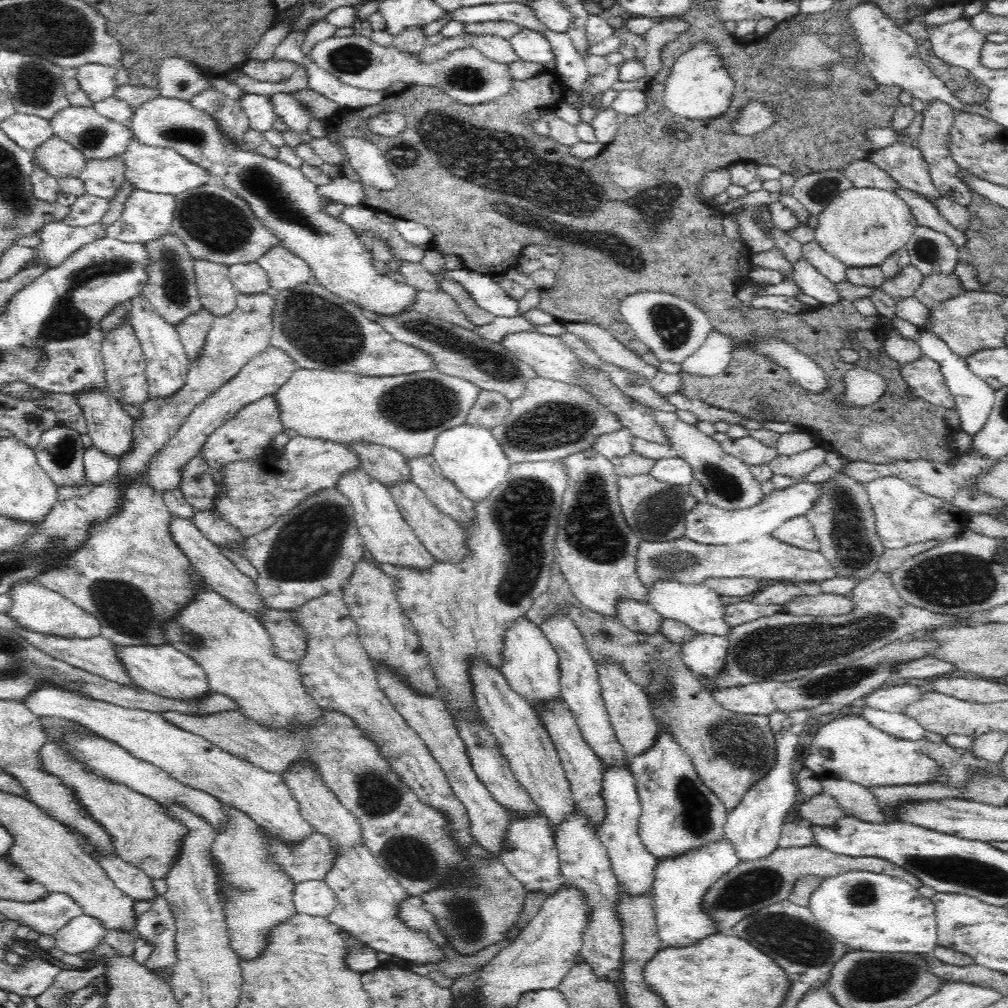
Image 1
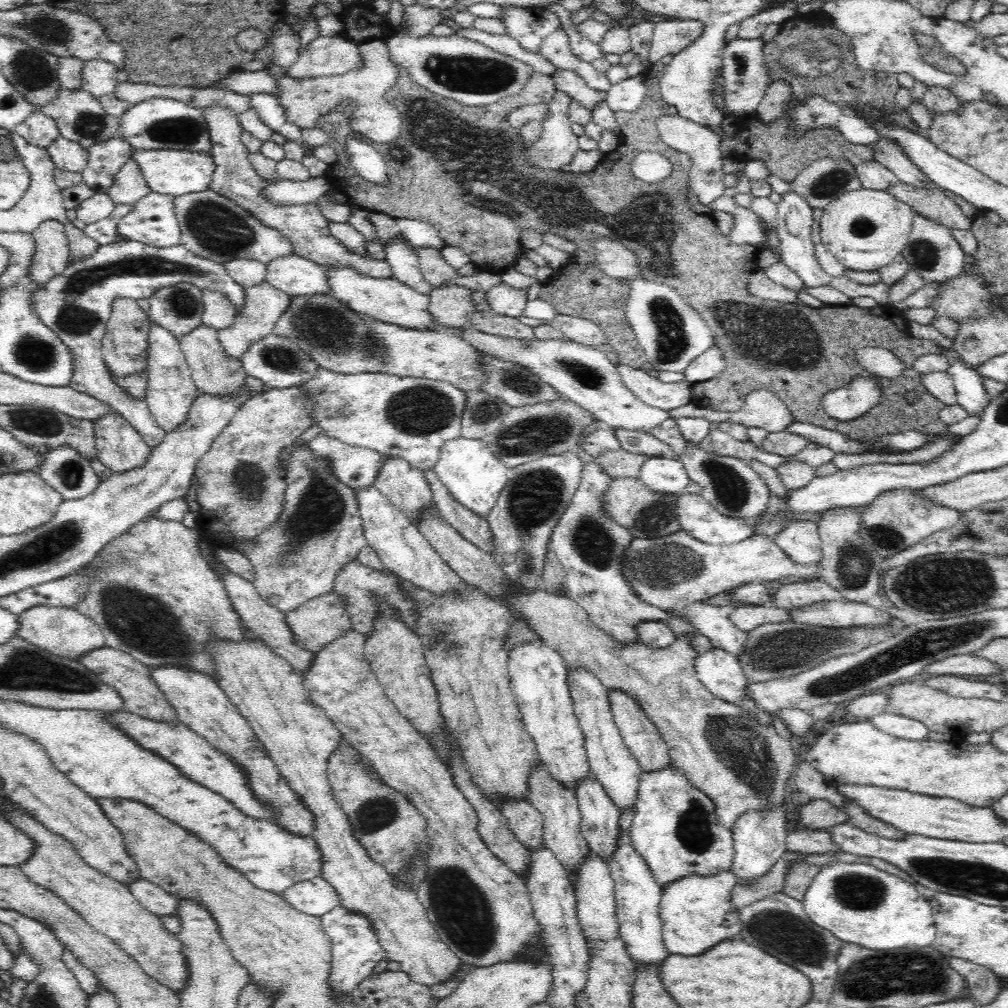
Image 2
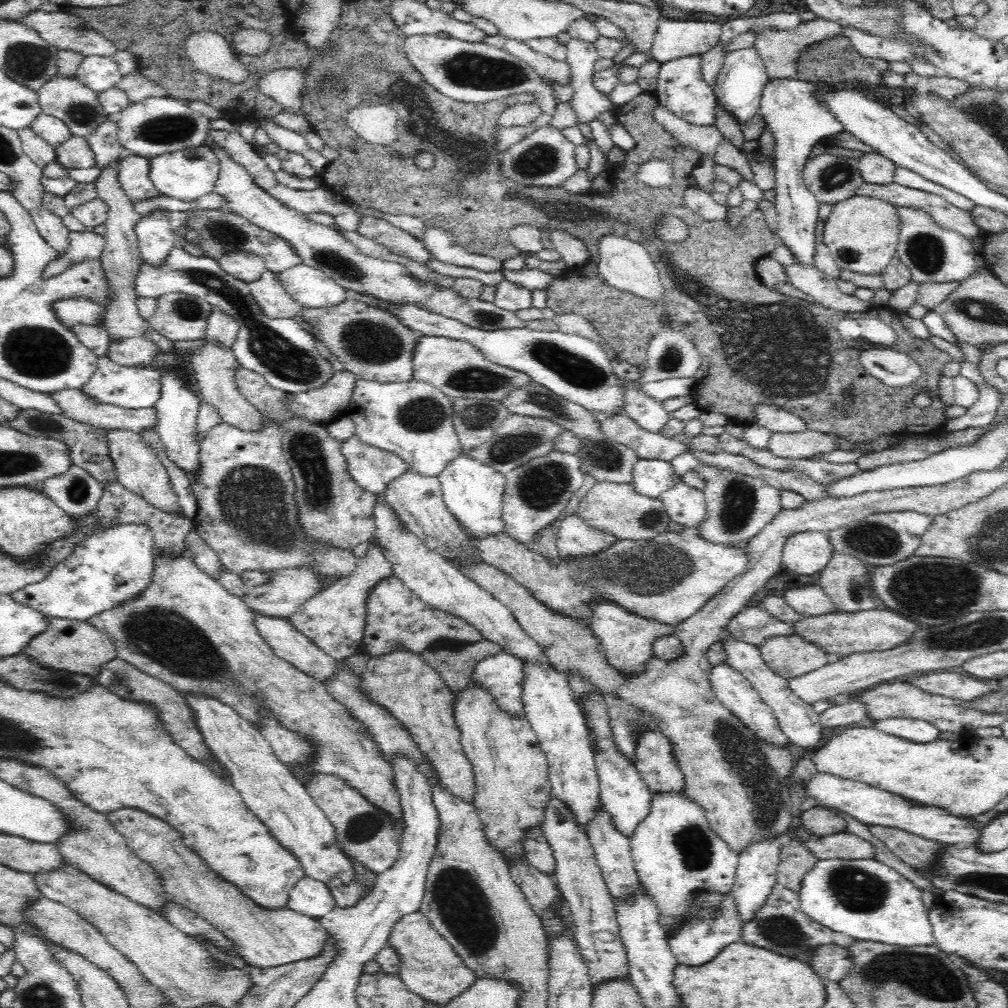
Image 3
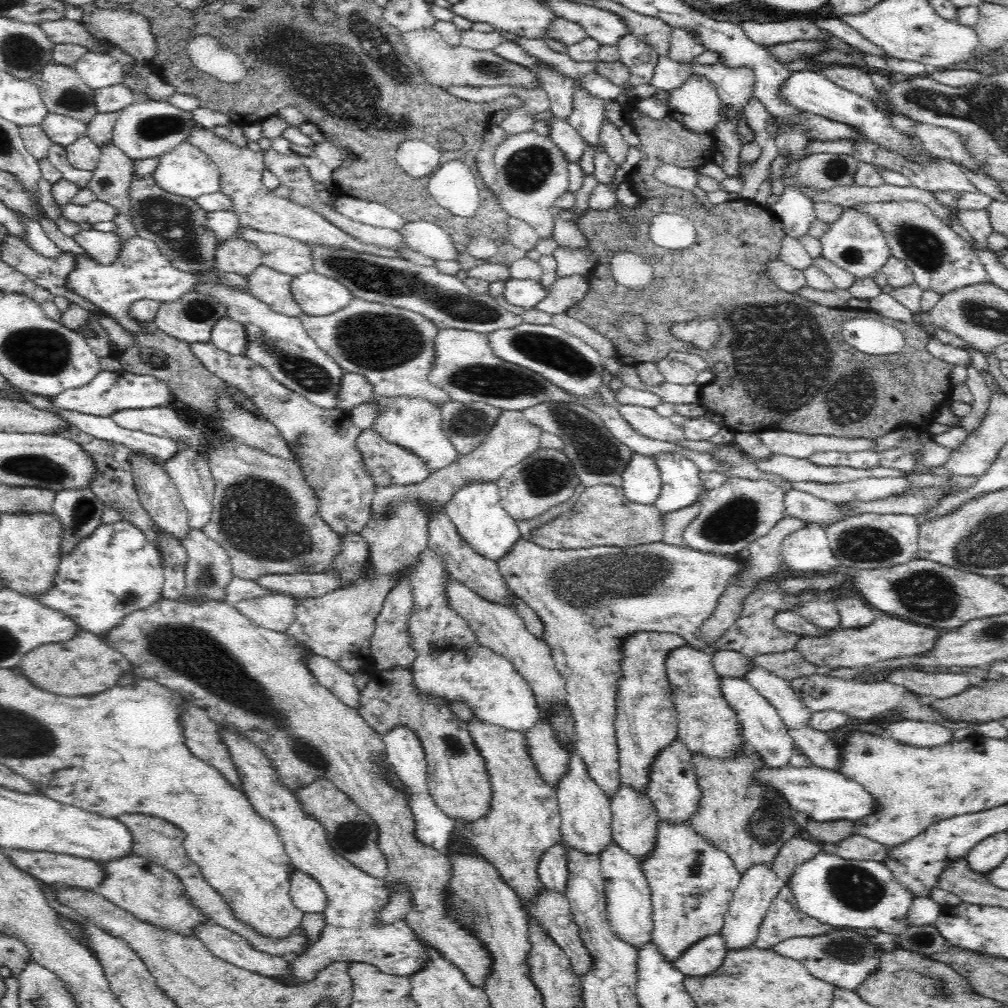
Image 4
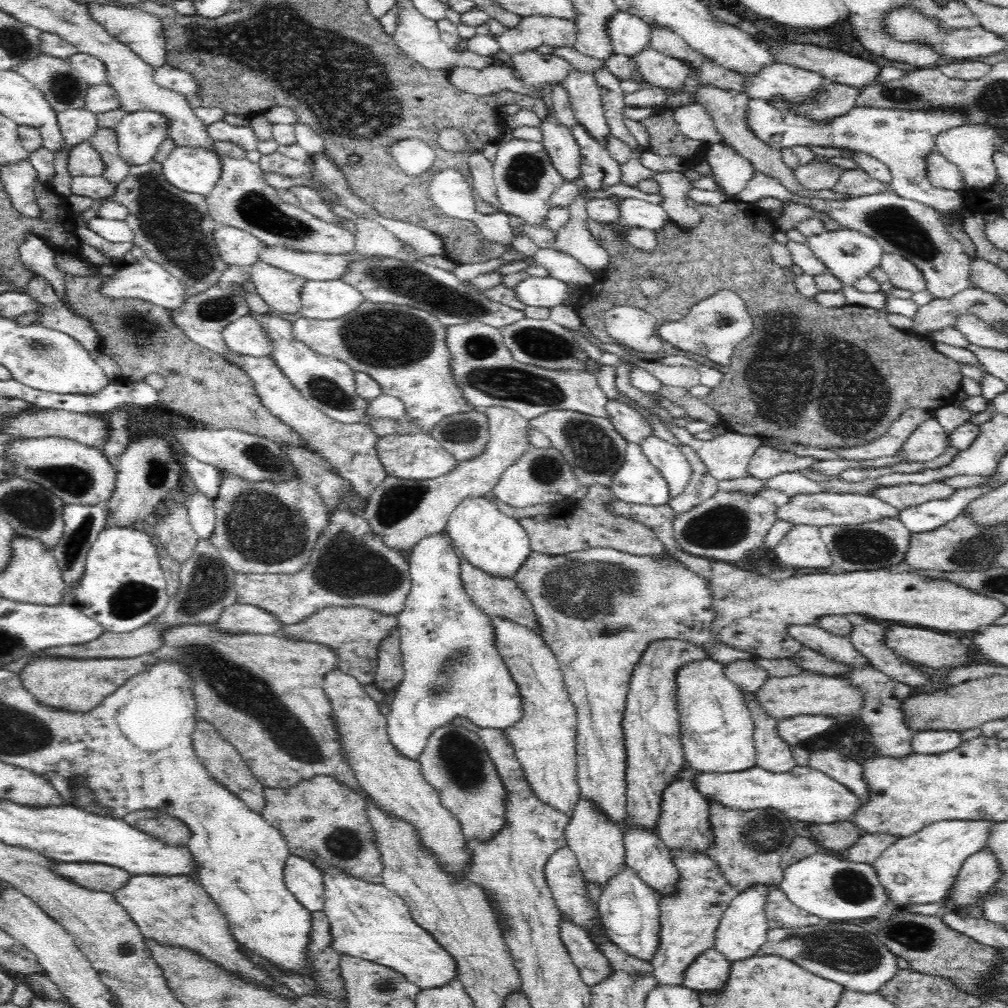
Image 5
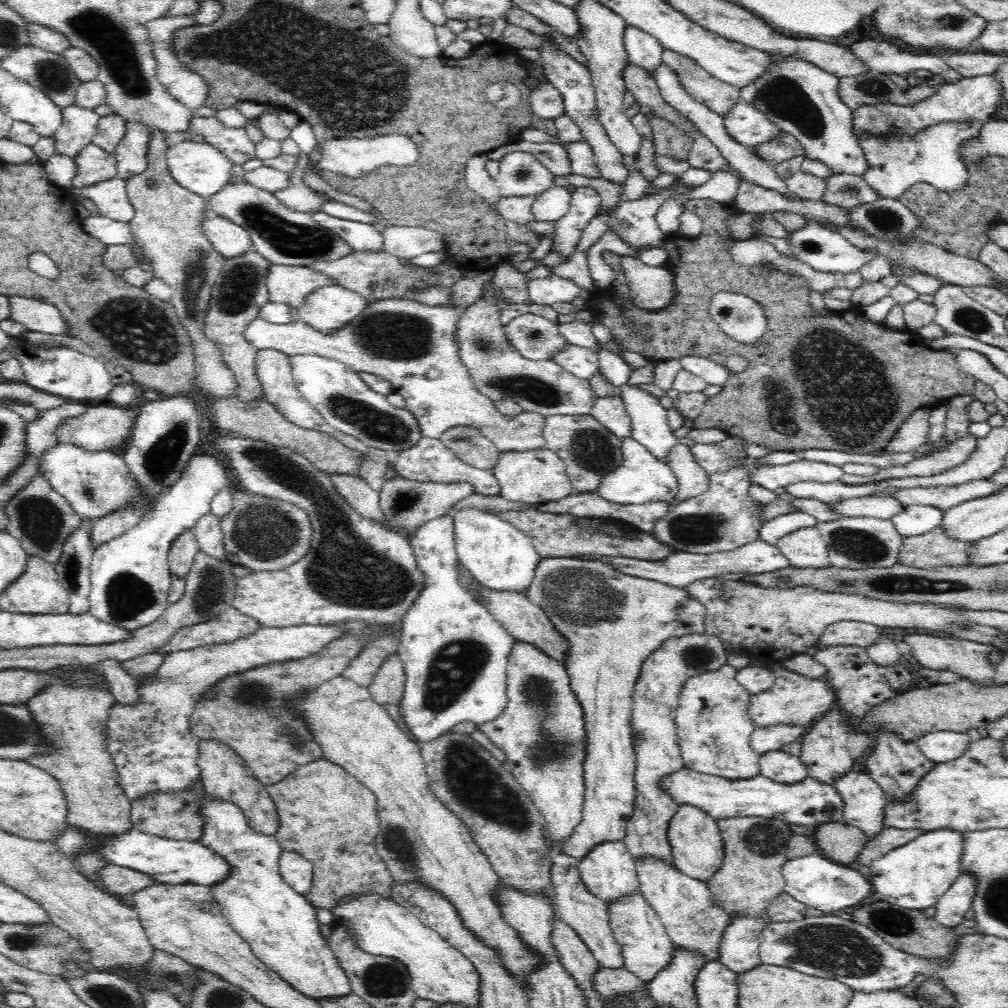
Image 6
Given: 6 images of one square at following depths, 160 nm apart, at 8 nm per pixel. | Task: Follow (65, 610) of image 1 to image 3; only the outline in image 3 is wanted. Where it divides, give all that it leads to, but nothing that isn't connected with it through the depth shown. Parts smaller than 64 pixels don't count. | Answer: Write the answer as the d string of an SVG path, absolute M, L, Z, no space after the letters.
M47 616L47 623L48 626L40 634L33 636L23 650L26 655L44 667L62 669L98 679L103 664L117 657L117 650L112 641L104 637L104 633L88 621Z

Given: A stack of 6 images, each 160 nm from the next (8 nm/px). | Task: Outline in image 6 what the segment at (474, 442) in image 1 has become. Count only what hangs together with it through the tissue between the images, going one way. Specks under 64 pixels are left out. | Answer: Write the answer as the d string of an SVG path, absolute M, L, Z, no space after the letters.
M475 508L454 511L455 549L459 562L482 586L495 592L523 592L535 577L541 556L536 552L530 537L516 526L502 520L496 513Z

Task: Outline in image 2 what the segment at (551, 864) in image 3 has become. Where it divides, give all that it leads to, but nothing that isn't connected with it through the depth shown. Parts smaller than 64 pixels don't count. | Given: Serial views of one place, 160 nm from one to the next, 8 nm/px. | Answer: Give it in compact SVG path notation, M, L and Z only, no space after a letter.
M506 799L501 802L501 811L507 818L508 827L516 839L529 851L539 849L543 842L544 817L526 799Z

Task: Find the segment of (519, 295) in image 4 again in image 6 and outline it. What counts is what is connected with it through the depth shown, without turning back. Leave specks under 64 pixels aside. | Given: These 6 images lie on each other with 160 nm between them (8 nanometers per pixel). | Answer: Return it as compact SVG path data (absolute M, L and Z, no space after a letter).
M555 274L527 282L529 300L534 304L551 305L560 302L572 302L580 296L581 289L571 280Z

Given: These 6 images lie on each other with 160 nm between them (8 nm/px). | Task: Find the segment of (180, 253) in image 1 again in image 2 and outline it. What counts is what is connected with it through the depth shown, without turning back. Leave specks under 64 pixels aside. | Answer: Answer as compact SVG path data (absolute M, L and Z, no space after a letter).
M188 282L162 287L149 296L148 317L170 331L174 337L187 335L202 323L202 289Z

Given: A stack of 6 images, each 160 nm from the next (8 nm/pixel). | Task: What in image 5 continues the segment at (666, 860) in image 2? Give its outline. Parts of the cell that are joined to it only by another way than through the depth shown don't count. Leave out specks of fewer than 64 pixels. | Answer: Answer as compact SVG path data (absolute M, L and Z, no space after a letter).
M679 848L671 850L671 857L681 877L675 884L676 893L659 896L660 948L650 964L658 983L682 985L686 968L690 968L702 952L714 948L716 929L724 911L741 892L728 883L720 871L720 865L706 852Z

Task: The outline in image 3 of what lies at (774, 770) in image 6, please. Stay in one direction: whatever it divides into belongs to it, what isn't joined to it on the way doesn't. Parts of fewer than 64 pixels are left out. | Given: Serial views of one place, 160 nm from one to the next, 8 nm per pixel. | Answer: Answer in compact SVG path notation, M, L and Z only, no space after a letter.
M727 662L720 663L712 665L708 678L720 702L726 708L730 709L732 714L738 717L758 738L772 745L778 745L778 747L792 747L790 746L790 740L782 733L777 716L764 700L762 700L760 693L754 689L742 672L737 671L736 668L732 667L732 665L729 665Z

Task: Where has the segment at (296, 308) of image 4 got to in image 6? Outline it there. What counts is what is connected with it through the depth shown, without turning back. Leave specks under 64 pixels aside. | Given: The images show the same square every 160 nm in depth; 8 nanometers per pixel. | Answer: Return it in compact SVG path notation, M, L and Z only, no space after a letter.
M274 263L268 267L265 283L270 301L287 304L297 309L316 288L335 284L334 280L310 267Z

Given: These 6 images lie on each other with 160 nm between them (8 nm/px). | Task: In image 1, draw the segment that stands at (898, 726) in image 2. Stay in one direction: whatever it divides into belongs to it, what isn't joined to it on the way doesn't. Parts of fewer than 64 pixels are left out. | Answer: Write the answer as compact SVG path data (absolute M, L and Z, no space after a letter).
M864 704L860 714L881 732L903 740L921 740L925 738L925 728L906 713L886 712Z

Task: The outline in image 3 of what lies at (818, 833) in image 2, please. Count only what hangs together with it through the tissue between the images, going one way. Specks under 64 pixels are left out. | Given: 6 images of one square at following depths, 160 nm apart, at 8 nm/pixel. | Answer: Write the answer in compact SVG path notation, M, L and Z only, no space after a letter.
M846 832L823 837L812 836L803 844L819 860L832 857L844 860L875 858L875 847L871 842Z

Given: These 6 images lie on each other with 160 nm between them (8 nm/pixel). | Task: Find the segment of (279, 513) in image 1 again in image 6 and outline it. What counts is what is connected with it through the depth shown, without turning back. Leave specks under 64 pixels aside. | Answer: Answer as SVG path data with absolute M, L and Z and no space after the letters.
M421 436L421 439L412 445L412 448L404 449L393 455L391 461L394 462L394 471L403 479L416 480L417 482L442 482L443 484L468 482L475 487L475 493L482 496L498 496L502 490L493 470L478 469L465 464L443 442L440 442L439 438Z

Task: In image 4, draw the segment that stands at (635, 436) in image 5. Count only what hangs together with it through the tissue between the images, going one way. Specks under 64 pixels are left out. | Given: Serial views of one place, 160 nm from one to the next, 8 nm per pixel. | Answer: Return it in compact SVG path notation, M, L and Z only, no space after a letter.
M621 404L618 406L618 410L626 422L636 430L636 432L653 438L654 440L663 440L666 442L680 442L680 440L686 439L686 435L684 435L684 431L681 426L675 425L668 417L660 416L658 412L656 412L655 408L646 408L645 406L634 406Z

